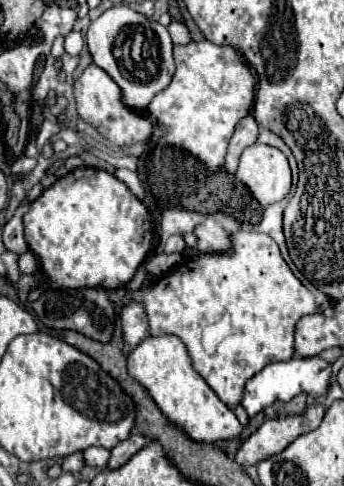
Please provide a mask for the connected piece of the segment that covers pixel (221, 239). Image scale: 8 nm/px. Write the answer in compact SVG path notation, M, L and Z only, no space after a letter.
M207 217L203 223L199 223L195 229L193 229L193 235L197 237L197 251L201 253L223 253L231 247L231 239L229 239L229 233L213 219L213 217Z

